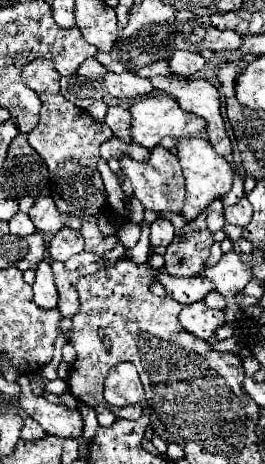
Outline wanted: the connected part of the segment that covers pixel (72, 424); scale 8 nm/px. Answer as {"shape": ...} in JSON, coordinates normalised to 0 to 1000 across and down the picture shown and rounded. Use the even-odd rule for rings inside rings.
{"shape":[[[72,810],[64,828],[79,832],[72,875],[117,901],[132,901],[170,922],[177,935],[230,940],[230,944],[306,944],[321,909],[313,909],[313,897],[291,879],[268,884],[245,875],[192,871],[162,853],[125,853],[102,810]]]}

